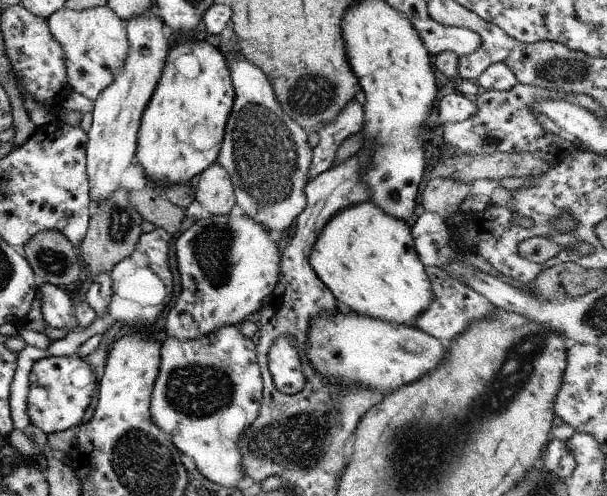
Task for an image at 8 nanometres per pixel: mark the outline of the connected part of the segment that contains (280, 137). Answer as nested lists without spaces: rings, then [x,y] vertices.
[[[237,48],[235,55],[229,55],[226,57],[226,61],[231,73],[235,101],[227,120],[225,135],[216,163],[229,172],[236,204],[243,210],[243,215],[261,223],[269,233],[282,231],[285,234],[291,223],[298,218],[307,205],[305,186],[309,181],[313,149],[307,142],[307,133],[283,111],[265,73],[259,67],[255,67],[251,61],[247,61],[245,57],[241,57]]]

